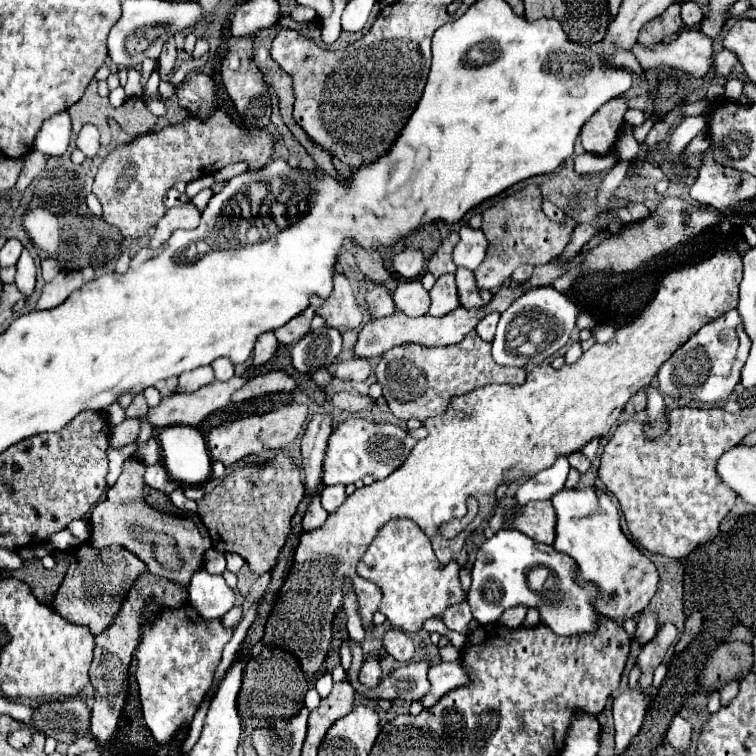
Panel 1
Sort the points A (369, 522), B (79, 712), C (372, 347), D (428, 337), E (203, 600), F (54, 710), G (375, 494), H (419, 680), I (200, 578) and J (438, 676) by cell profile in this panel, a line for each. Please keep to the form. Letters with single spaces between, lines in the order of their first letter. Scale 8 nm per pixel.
A G
B F
C D
E I
H
J

